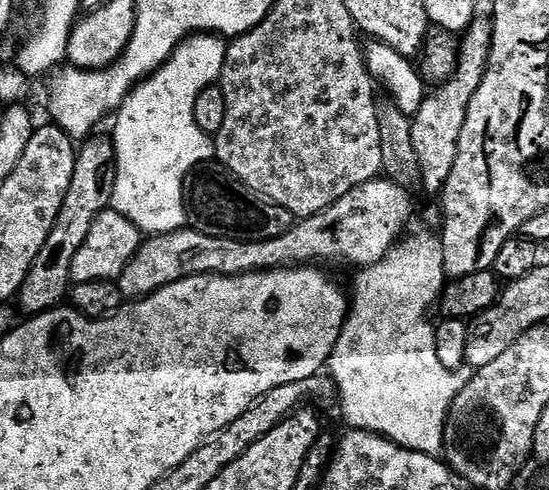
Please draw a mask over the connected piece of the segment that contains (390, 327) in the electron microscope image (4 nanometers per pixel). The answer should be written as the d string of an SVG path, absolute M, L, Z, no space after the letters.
M434 232L423 233L424 234L407 233L405 237L394 243L393 248L388 251L375 266L365 267L365 269L359 273L362 275L359 276L358 283L354 286L355 298L352 298L352 301L349 303L346 322L342 326L340 336L336 340L336 348L330 354L328 374L329 377L334 379L336 398L340 406L342 402L342 414L346 417L347 423L345 425L347 427L355 430L367 430L372 434L378 434L380 437L392 440L396 445L404 447L405 450L415 450L421 454L433 454L438 456L441 455L444 450L444 443L446 440L446 418L450 415L450 406L453 405L456 396L462 390L464 378L459 371L444 368L442 356L438 348L435 323L433 321L430 323L429 320L426 319L426 313L428 313L433 306L435 309L436 303L441 299L442 291L445 290L448 285L448 275L446 272L446 265L444 264L441 237Z

